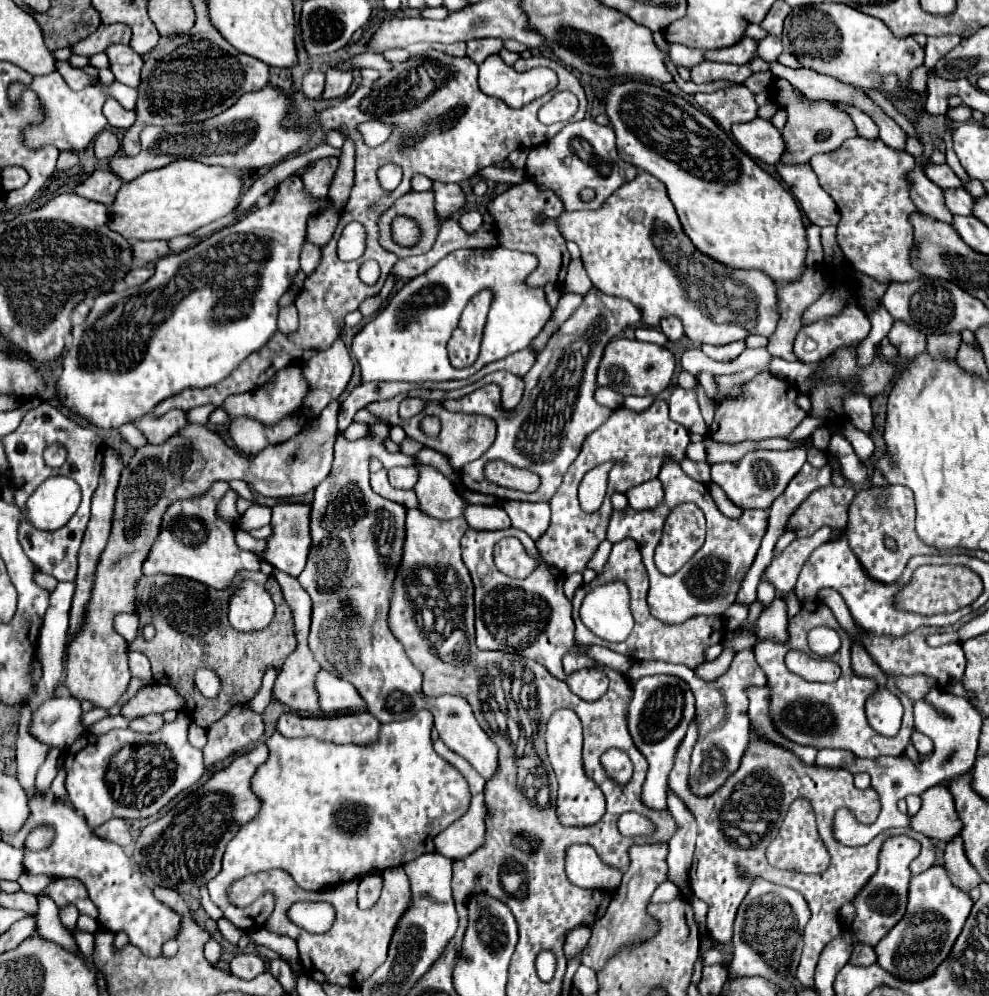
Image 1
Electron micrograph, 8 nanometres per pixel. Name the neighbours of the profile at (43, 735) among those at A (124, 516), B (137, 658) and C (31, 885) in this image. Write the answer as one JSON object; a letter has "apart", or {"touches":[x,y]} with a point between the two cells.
{"A":{"touches":[72,695]},"B":"apart","C":"apart"}

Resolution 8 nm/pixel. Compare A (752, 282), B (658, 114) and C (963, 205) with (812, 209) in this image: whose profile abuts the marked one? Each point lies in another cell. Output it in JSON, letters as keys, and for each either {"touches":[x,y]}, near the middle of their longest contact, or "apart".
{"A":"apart","B":{"touches":[792,195]},"C":"apart"}

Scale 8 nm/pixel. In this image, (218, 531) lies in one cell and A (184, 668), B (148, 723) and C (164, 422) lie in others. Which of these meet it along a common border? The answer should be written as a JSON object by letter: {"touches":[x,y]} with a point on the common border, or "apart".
{"A":{"touches":[189,578]},"B":"apart","C":"apart"}

